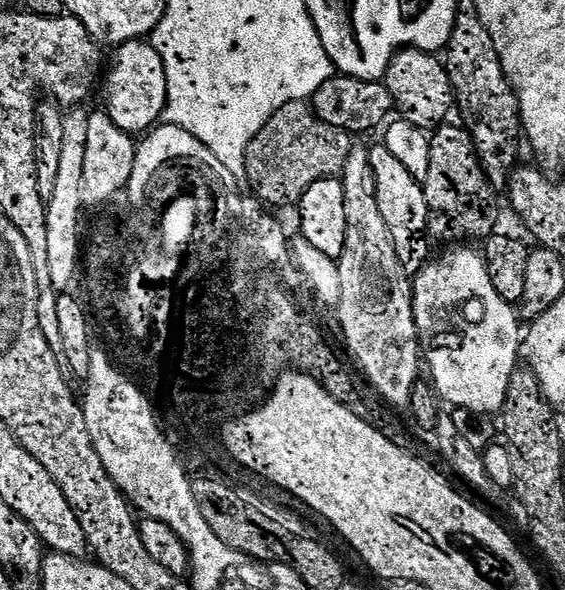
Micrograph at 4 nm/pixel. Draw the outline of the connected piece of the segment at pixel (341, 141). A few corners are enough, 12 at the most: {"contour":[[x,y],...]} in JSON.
{"contour":[[307,101],[268,118],[245,183],[266,206],[297,205],[341,173],[351,133]]}

